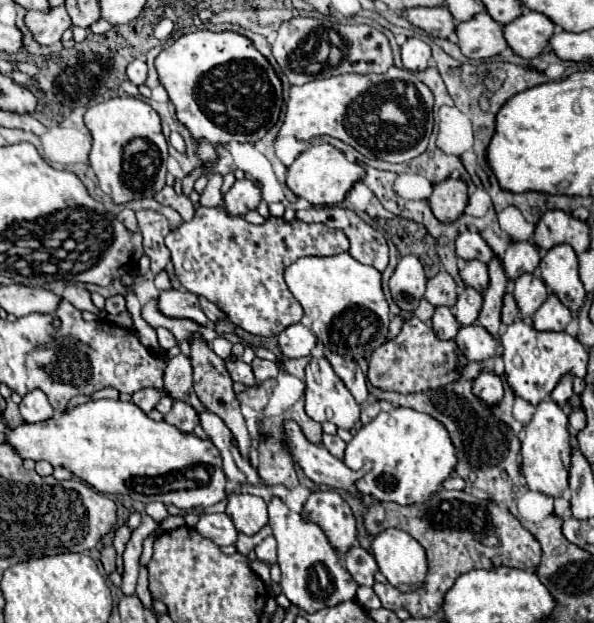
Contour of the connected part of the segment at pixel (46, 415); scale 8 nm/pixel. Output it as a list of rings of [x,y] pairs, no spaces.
[[[41,389],[29,391],[23,397],[19,409],[21,409],[21,417],[27,423],[39,423],[39,421],[51,419],[55,415],[55,409],[49,405],[49,399],[47,399],[47,395]]]

